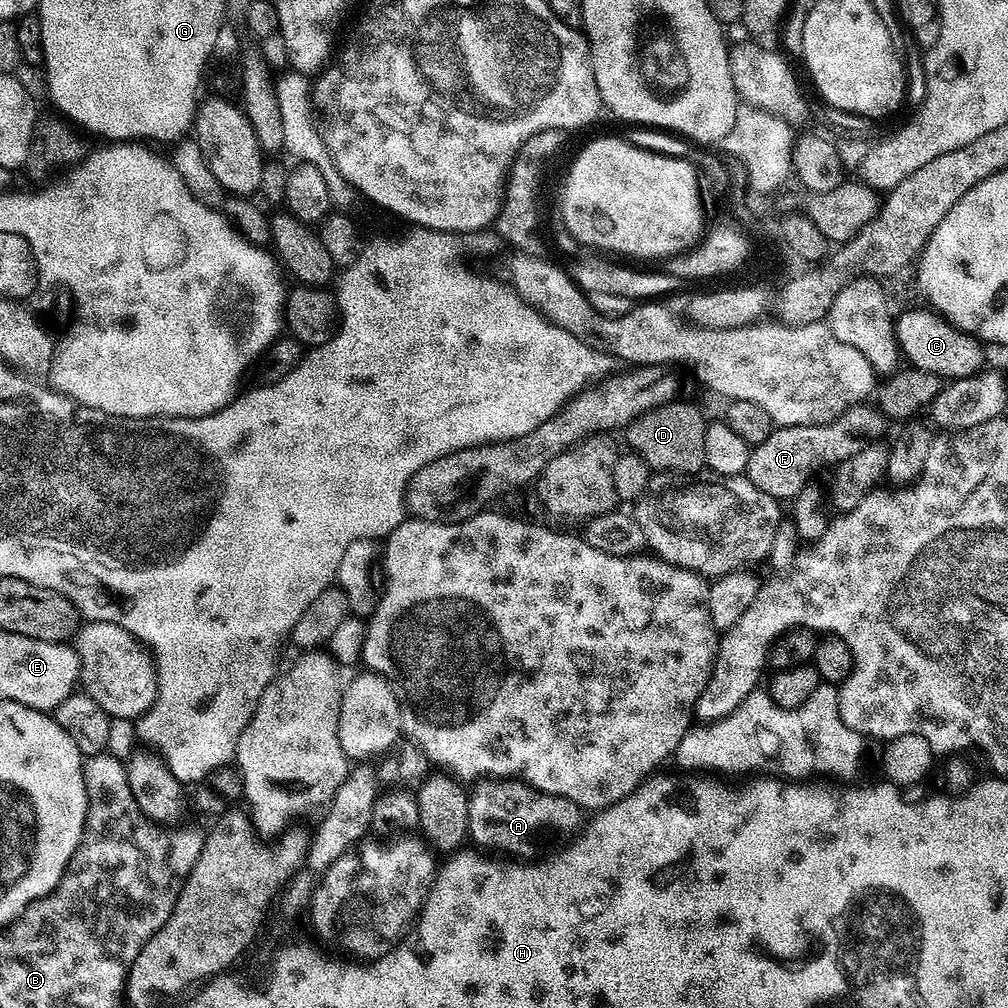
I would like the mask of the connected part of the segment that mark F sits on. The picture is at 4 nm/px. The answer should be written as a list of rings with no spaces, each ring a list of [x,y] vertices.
[[[861,402],[848,407],[828,423],[775,427],[764,442],[751,447],[745,479],[776,500],[794,500],[804,488],[809,487],[811,476],[825,467],[825,470],[836,467],[868,443],[881,439],[886,424],[888,418],[877,405]]]

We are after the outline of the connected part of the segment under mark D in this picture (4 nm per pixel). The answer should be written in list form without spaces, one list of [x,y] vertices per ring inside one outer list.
[[[669,402],[652,408],[637,416],[627,425],[628,445],[631,451],[641,456],[649,469],[656,472],[696,472],[705,467],[706,430],[709,421],[692,404]]]

